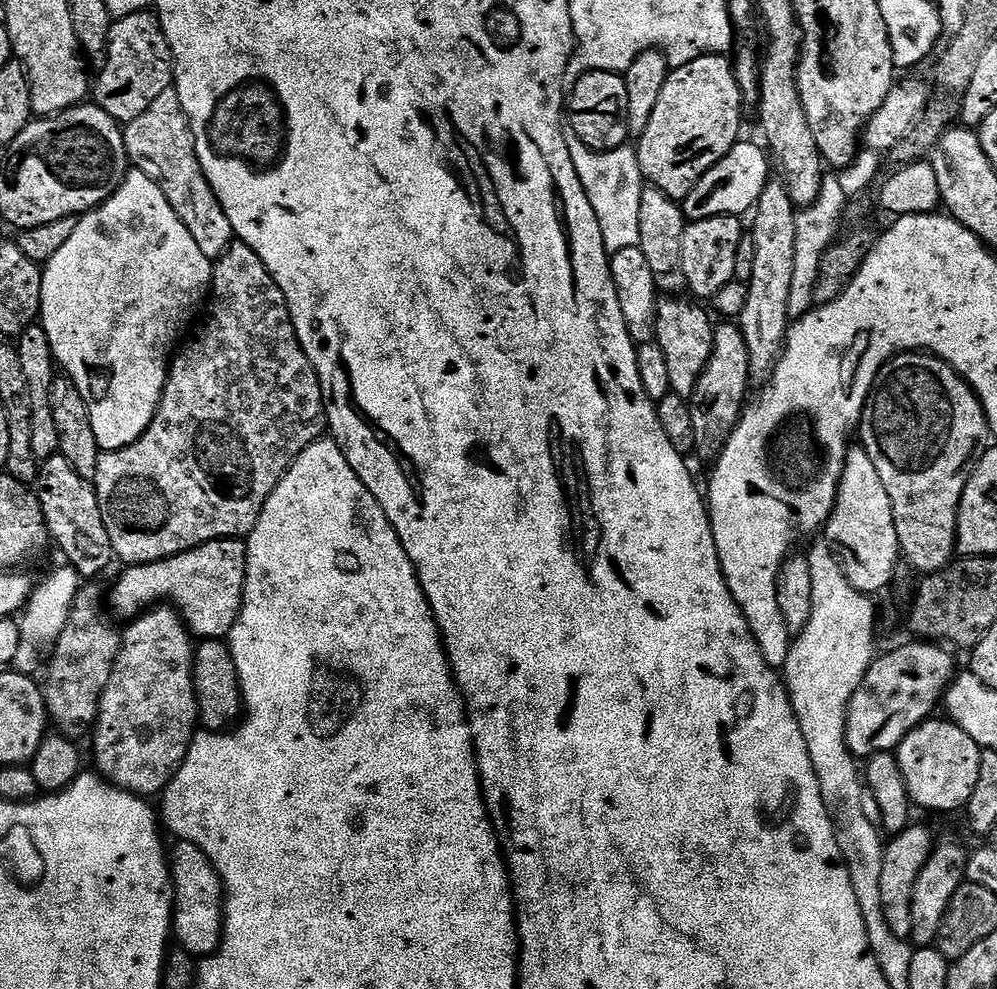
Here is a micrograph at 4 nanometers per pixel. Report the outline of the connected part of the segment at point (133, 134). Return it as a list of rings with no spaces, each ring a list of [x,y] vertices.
[[[175,87],[162,90],[162,94],[150,102],[150,110],[146,110],[146,114],[138,114],[138,118],[134,118],[123,129],[123,134],[131,167],[150,177],[162,194],[166,194],[166,202],[170,202],[174,214],[178,214],[182,226],[190,230],[190,238],[198,242],[198,250],[202,250],[208,260],[219,260],[234,243],[234,233],[230,218],[226,218],[226,210],[222,210],[198,162],[192,128],[182,110],[182,102]]]

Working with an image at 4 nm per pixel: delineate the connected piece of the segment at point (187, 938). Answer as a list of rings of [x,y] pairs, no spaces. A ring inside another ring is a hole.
[[[176,840],[170,848],[170,871],[172,873],[172,932],[179,947],[197,958],[212,955],[220,947],[224,930],[224,887],[218,870],[206,858],[198,846],[185,840]]]

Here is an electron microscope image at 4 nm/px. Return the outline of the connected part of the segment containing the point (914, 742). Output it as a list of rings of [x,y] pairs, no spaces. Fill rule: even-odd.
[[[929,718],[924,723],[919,724],[906,738],[900,747],[895,749],[894,755],[900,769],[902,778],[906,782],[908,798],[917,809],[929,808],[932,812],[952,812],[955,808],[963,809],[968,803],[970,794],[974,794],[974,786],[978,782],[978,766],[980,765],[981,749],[957,724],[952,723],[947,718]]]

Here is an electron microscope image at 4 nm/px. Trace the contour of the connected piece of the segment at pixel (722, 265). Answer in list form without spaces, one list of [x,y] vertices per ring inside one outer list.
[[[715,216],[714,218],[706,218],[705,220],[694,220],[685,223],[684,233],[682,234],[682,274],[686,274],[686,282],[688,283],[687,291],[693,292],[695,299],[700,302],[711,301],[713,296],[718,294],[718,290],[722,290],[722,286],[726,286],[735,278],[735,260],[742,255],[740,249],[740,239],[745,239],[746,228],[742,225],[739,216]]]

